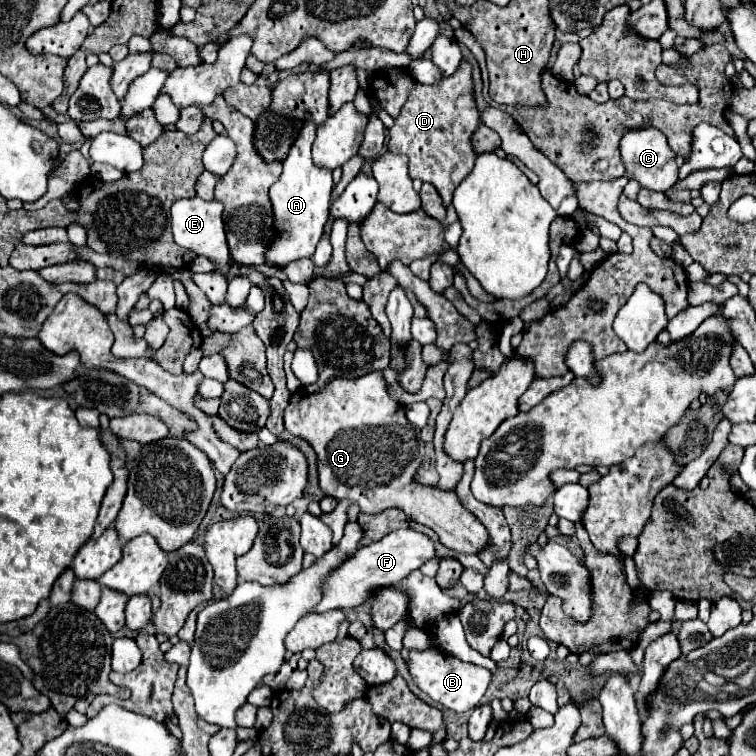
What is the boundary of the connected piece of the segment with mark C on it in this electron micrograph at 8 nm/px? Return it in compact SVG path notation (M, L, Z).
M646 127L627 131L620 141L619 150L626 175L636 179L640 187L646 187L650 191L668 191L678 181L678 167L674 163L676 155L660 129Z

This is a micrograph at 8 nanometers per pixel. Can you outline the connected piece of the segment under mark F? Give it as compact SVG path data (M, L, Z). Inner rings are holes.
M414 529L392 531L390 535L382 537L380 541L372 545L360 547L352 557L348 557L338 569L330 573L330 577L326 579L324 597L320 605L314 607L314 613L358 607L368 601L374 589L402 581L404 575L410 575L410 571L420 569L430 559L436 559L436 547L434 547L434 541L426 533L420 533Z

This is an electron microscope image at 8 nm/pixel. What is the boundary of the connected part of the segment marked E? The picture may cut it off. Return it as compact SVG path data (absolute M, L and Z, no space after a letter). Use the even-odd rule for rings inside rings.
M198 197L178 199L170 209L170 219L172 219L174 241L184 249L194 251L196 255L208 257L214 263L216 271L220 275L226 275L232 269L232 259L230 259L230 249L226 243L226 235L224 235L222 211L224 211L224 207L218 201L204 201Z

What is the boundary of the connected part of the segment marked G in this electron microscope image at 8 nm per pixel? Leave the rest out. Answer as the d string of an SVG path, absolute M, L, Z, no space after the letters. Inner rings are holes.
M370 371L358 379L334 379L326 387L320 385L302 385L292 397L284 411L284 425L290 433L304 437L318 455L318 475L320 487L326 495L334 499L356 501L362 513L378 515L388 507L402 509L410 519L430 527L442 545L464 555L478 555L490 535L462 503L458 503L454 491L444 491L438 487L422 485L416 481L420 463L424 459L424 441L420 439L420 429L406 419L406 407L392 399L388 393L386 379L382 371Z

